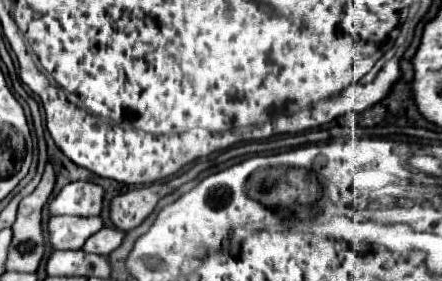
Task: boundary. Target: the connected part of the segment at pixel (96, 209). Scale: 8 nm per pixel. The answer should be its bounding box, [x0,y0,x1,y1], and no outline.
[42,181,104,238]

